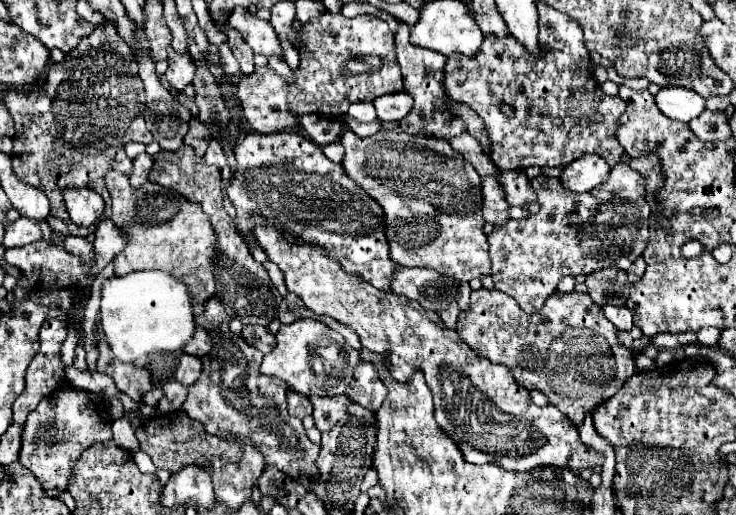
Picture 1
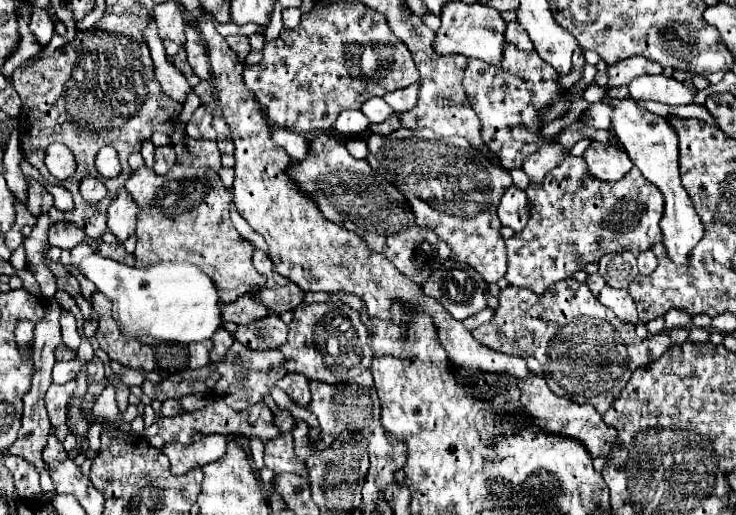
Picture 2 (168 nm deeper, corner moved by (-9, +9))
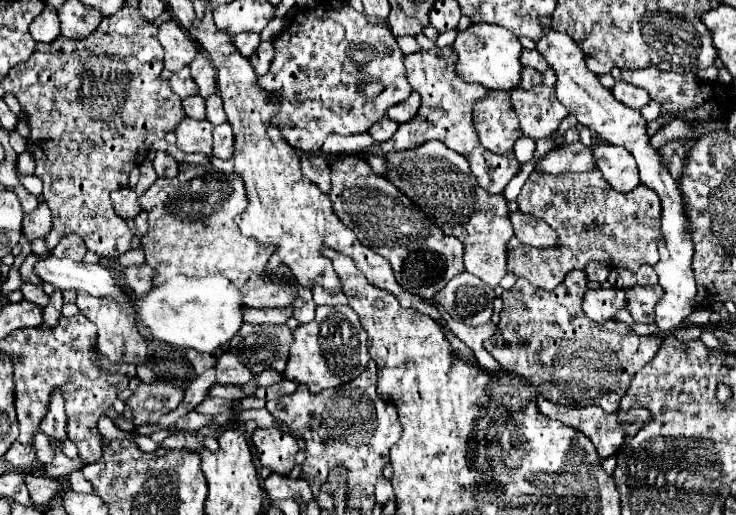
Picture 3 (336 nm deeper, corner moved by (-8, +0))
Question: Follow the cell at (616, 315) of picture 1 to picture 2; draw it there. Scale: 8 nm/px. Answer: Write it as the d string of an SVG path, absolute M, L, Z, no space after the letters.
M605 285L599 293L597 293L599 303L603 303L607 309L611 309L619 319L627 321L627 323L637 323L637 311L635 311L635 301L631 299L627 289L613 289L611 285Z

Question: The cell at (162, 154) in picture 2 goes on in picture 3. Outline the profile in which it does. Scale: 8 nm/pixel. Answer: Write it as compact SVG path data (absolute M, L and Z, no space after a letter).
M156 152L156 158L152 160L152 164L158 178L174 178L178 172L178 162L168 152Z

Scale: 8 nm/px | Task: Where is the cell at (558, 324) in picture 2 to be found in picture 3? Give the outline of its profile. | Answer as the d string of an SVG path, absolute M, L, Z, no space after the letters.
M570 272L564 284L560 284L553 291L534 288L527 280L519 278L514 288L504 290L502 294L504 308L500 312L496 336L488 338L484 342L484 348L502 364L504 370L524 376L552 402L570 406L570 400L574 400L574 406L600 406L604 412L616 412L620 398L626 394L630 386L632 376L638 372L638 368L646 366L658 354L658 348L662 346L664 338L660 334L636 336L632 328L626 326L624 322L594 324L582 312L584 292L588 290L586 284L588 278L584 272Z

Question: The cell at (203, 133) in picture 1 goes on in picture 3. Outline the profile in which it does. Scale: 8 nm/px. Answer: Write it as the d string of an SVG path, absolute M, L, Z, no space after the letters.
M184 118L182 124L176 128L178 142L176 146L182 152L200 152L210 156L212 154L212 124L208 120L192 120Z

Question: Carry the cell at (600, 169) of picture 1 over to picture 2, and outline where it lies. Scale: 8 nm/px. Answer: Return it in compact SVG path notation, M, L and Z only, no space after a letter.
M593 141L583 159L587 161L591 175L601 181L619 181L633 167L631 159L627 159L627 153L617 143Z

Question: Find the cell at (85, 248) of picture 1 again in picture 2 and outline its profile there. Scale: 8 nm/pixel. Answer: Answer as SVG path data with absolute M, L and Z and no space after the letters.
M101 243L99 249L97 249L97 253L103 255L103 257L113 259L117 263L125 263L125 265L133 265L135 263L135 257L131 253L127 253L123 249L123 245L107 245L107 243Z

